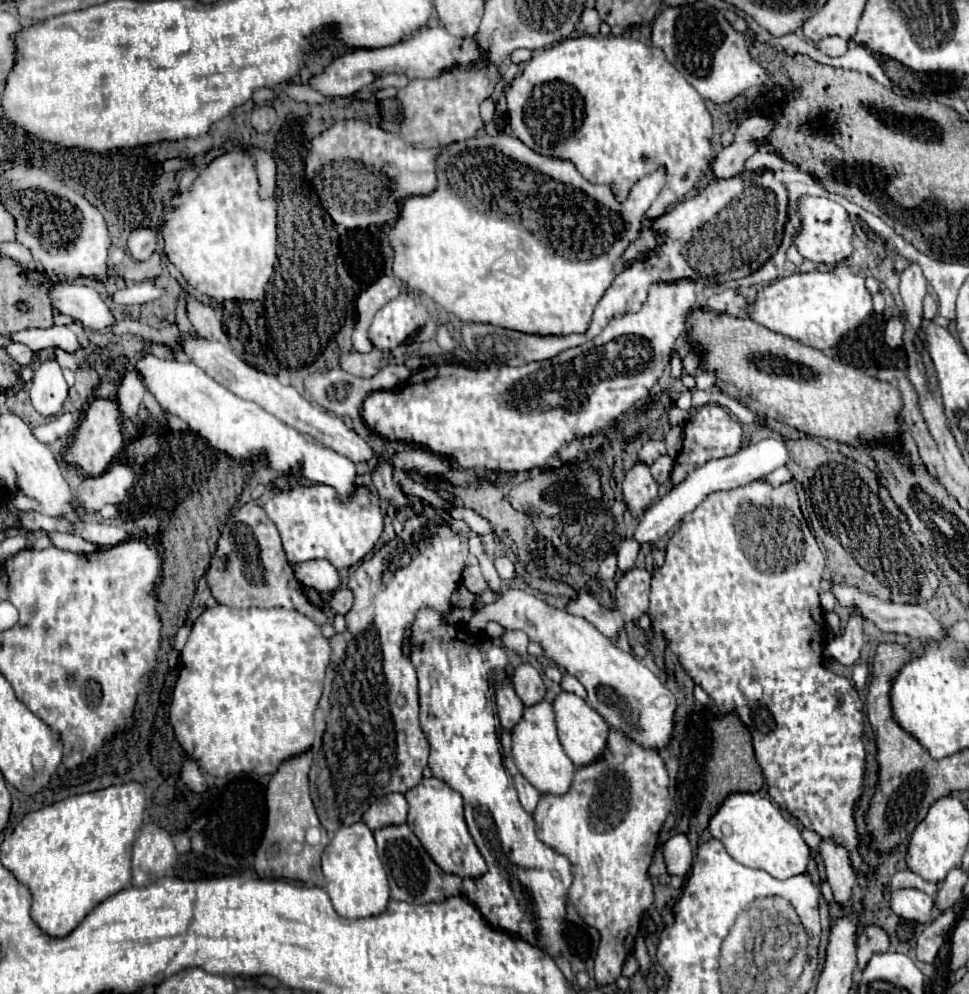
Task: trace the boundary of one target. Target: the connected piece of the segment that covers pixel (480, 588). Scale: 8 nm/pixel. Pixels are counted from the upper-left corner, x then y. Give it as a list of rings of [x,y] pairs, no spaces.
[[[468,566],[468,568],[464,568],[464,572],[462,572],[462,584],[472,592],[472,594],[482,594],[488,586],[486,586],[486,580],[484,580],[484,576],[482,576],[482,572],[480,572],[480,566]]]

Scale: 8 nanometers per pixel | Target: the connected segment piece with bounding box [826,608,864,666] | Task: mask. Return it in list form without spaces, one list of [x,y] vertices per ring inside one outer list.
[[[852,608],[852,614],[850,614],[850,620],[842,632],[842,636],[836,636],[828,642],[826,646],[826,656],[838,660],[840,664],[846,664],[846,666],[852,666],[858,656],[860,656],[860,650],[862,650],[862,644],[864,644],[864,634],[862,634],[862,614],[858,612],[858,608]]]

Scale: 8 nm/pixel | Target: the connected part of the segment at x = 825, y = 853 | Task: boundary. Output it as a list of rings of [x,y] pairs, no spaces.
[[[822,840],[820,844],[820,858],[826,866],[826,880],[832,888],[836,904],[846,904],[852,898],[852,888],[856,886],[856,876],[852,872],[850,860],[846,850],[834,842]]]

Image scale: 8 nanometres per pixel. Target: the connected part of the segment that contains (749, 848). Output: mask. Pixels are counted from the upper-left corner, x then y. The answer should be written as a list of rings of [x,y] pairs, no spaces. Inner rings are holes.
[[[750,792],[728,794],[710,818],[708,830],[726,846],[728,854],[736,862],[748,868],[766,870],[774,878],[790,878],[806,872],[810,848],[802,840],[797,825],[786,820],[781,809],[770,798],[760,798]]]

